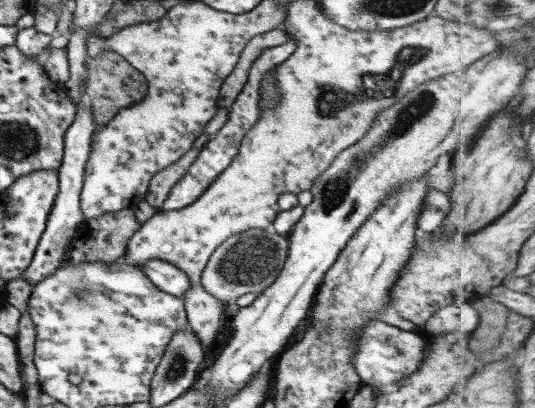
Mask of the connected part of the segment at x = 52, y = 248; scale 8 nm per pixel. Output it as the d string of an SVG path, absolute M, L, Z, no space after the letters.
M87 101L78 104L75 120L67 129L64 137L64 154L62 164L58 169L59 192L57 192L55 204L50 211L45 231L39 240L35 255L29 267L22 273L26 282L31 283L32 286L53 275L61 267L64 248L70 245L72 238L77 234L77 230L82 226L84 217L79 205L79 195L81 188L83 188L85 164L90 156L92 136L97 129L98 125L95 123L95 117L93 117L93 112Z

